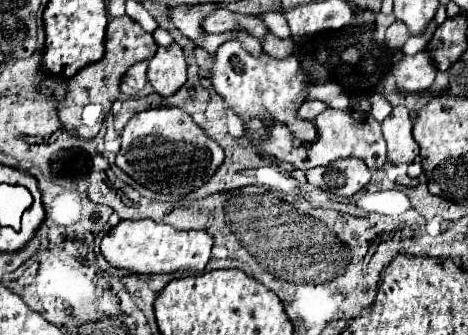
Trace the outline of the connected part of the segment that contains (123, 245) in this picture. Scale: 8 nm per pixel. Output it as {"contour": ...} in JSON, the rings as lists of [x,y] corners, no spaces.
{"contour":[[[151,219],[121,221],[101,241],[101,253],[111,267],[139,275],[197,271],[201,273],[211,257],[213,237],[205,231],[179,231],[171,225],[159,225]]]}

